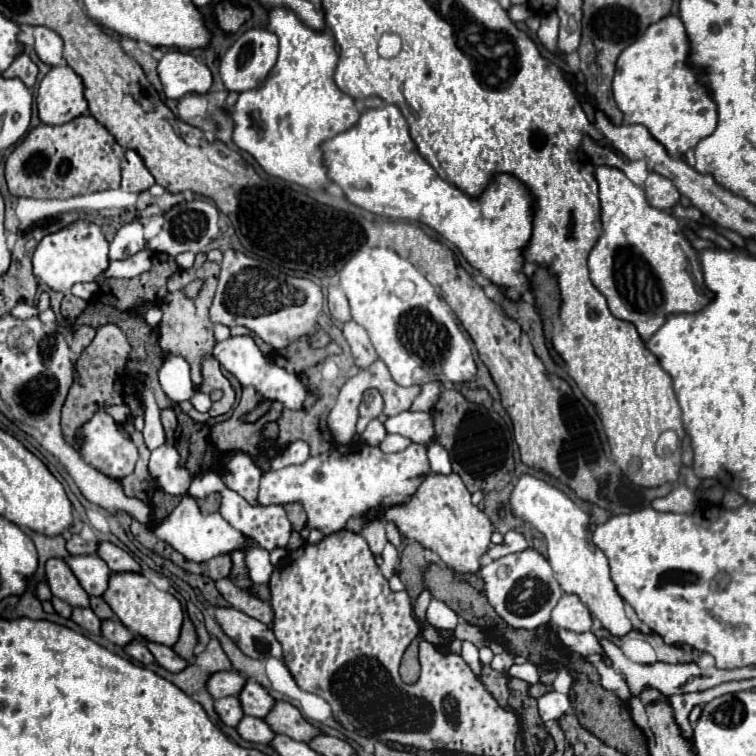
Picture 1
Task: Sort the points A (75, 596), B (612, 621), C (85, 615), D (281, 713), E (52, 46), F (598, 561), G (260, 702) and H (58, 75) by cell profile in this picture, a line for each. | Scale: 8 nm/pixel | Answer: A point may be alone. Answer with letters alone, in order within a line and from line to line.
A
B F
C
D
E
G
H

